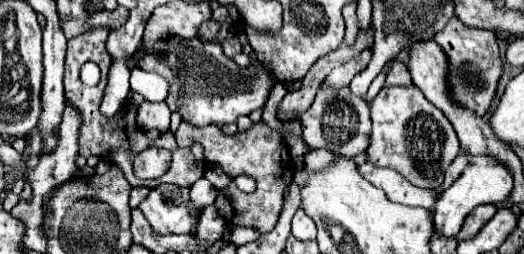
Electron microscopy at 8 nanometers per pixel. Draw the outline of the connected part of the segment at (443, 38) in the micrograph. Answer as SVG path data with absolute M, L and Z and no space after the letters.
M452 17L448 25L434 35L434 39L446 53L446 59L450 61L450 73L446 75L448 77L446 83L450 85L450 97L454 97L466 109L474 111L478 117L484 117L492 105L500 75L502 75L502 69L500 69L502 65L498 61L496 33L486 29L466 27L456 17Z

